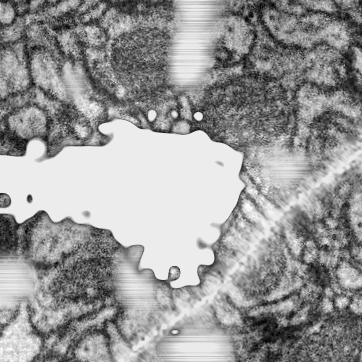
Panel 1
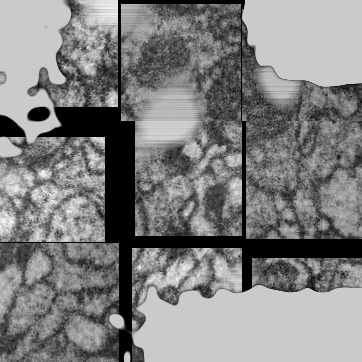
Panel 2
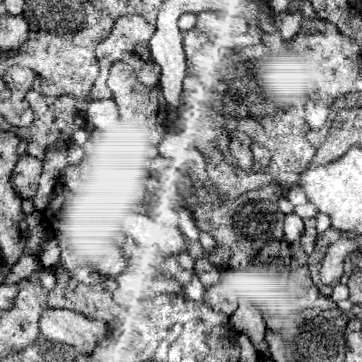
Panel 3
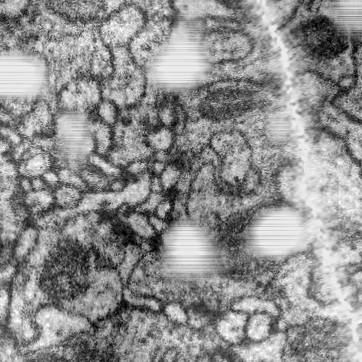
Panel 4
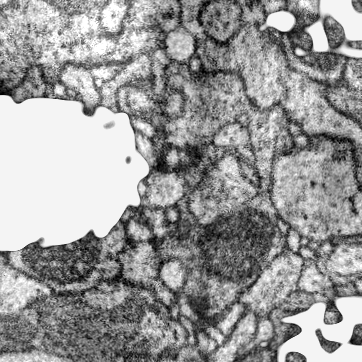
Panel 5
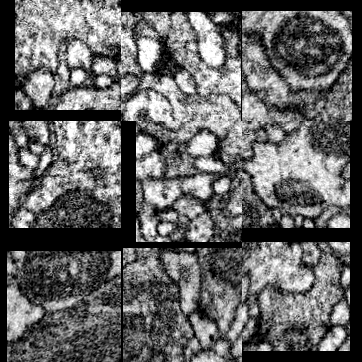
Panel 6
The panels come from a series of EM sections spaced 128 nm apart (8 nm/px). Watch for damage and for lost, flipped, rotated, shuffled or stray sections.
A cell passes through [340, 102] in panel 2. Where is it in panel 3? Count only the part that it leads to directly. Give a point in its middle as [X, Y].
[332, 63]

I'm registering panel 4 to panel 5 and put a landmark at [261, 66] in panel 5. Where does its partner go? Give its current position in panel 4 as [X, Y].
[263, 79]

